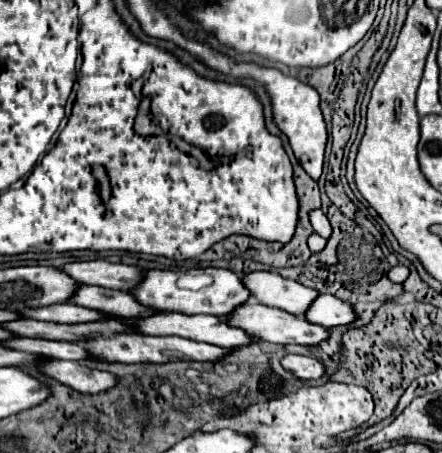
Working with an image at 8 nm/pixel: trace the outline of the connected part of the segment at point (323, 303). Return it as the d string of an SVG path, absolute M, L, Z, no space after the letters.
M318 294L314 302L308 306L308 310L304 312L304 318L312 324L328 328L328 326L346 326L356 318L356 314L350 304L336 300L336 296Z

